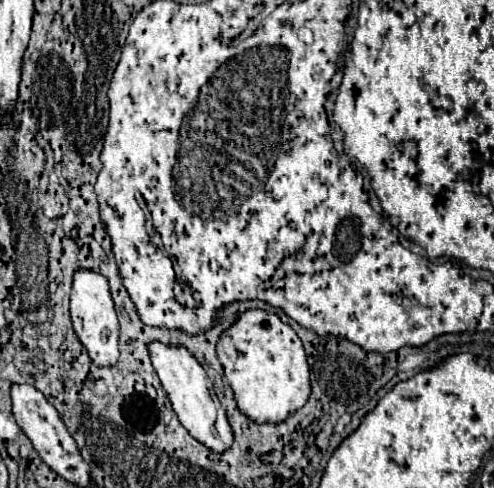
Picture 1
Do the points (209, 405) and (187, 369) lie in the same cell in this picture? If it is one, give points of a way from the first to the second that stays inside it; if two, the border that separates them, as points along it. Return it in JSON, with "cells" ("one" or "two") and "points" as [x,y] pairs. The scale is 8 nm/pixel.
{"cells":"one","points":[[190,388]]}

